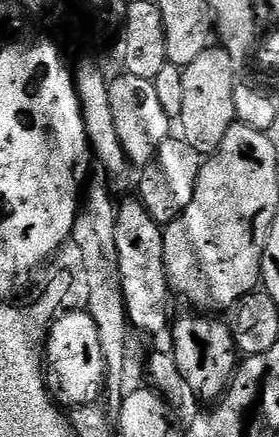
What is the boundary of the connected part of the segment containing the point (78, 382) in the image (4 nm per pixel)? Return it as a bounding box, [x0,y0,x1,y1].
[46,309,108,407]

